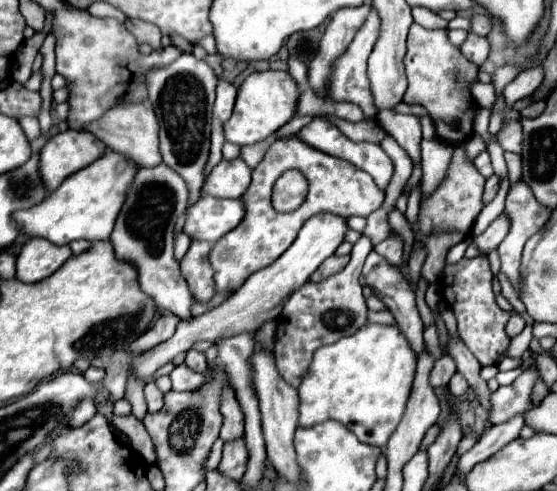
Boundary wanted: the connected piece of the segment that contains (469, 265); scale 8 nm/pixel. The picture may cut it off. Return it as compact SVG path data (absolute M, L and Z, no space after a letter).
M463 257L457 263L447 263L443 269L443 281L439 287L441 289L441 299L453 309L455 319L457 319L457 327L459 327L459 335L463 339L463 343L471 349L471 353L477 357L477 361L481 365L493 365L497 355L503 353L509 347L509 337L505 333L505 323L509 321L511 313L503 311L497 303L495 303L495 295L493 295L493 273L489 269L489 261L487 257L475 257L475 259L467 259Z

